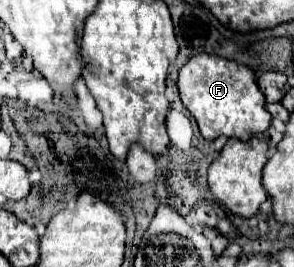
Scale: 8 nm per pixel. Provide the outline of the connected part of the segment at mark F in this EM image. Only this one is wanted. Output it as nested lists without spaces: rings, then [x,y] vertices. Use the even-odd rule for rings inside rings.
[[[199,53],[181,67],[177,87],[183,107],[193,115],[207,141],[221,135],[249,141],[253,135],[261,135],[269,129],[271,115],[265,109],[265,95],[257,87],[255,71],[237,61]]]

